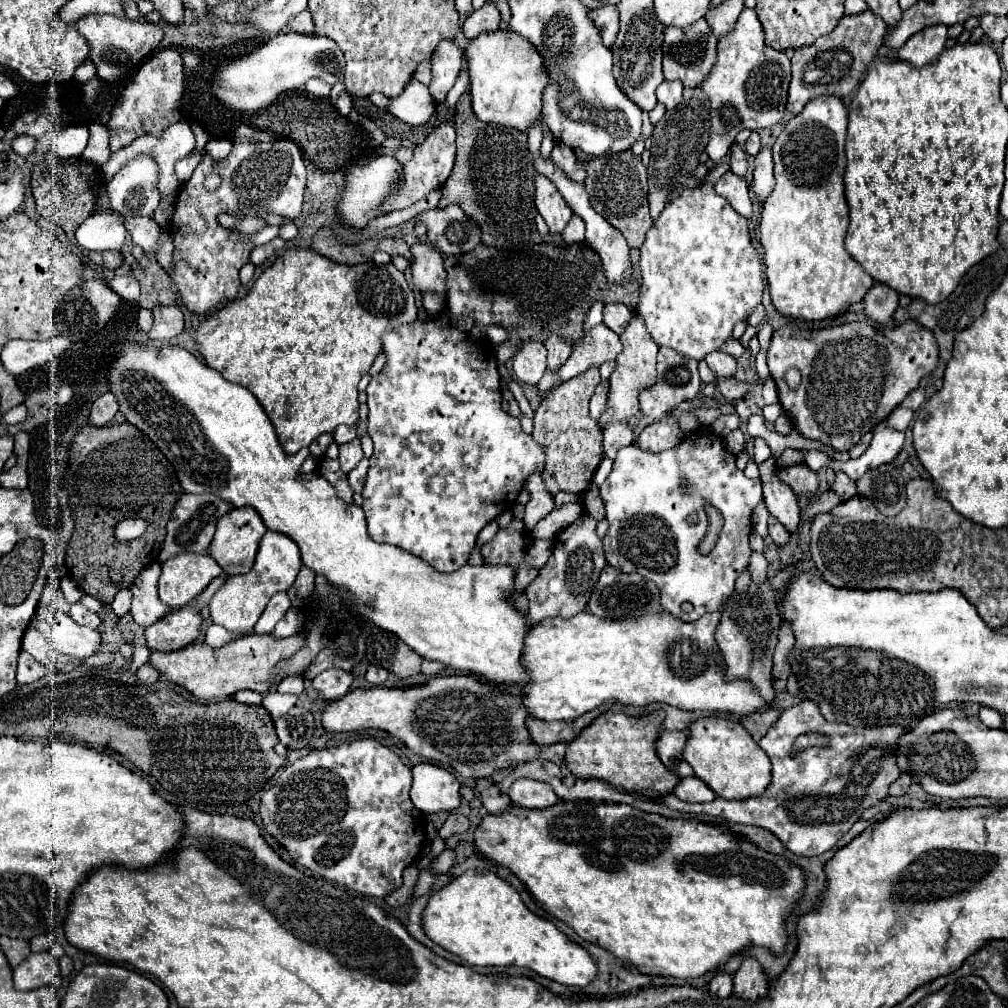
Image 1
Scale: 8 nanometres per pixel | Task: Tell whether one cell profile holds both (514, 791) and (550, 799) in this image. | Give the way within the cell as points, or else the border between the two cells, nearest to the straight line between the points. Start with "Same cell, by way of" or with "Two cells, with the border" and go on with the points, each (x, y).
Same cell, by way of (537, 787), (550, 798)

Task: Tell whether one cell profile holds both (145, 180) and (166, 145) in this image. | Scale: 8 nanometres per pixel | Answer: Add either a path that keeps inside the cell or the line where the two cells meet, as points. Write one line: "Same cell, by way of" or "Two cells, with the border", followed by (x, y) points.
Two cells, with the border (105, 182), (108, 182), (113, 174), (117, 174), (132, 159), (139, 156), (150, 156), (158, 166), (157, 188), (161, 198)

